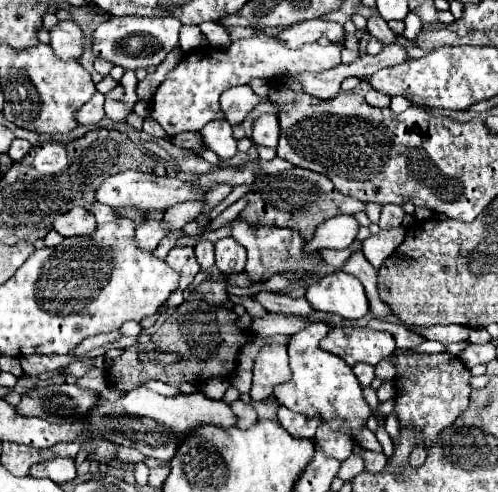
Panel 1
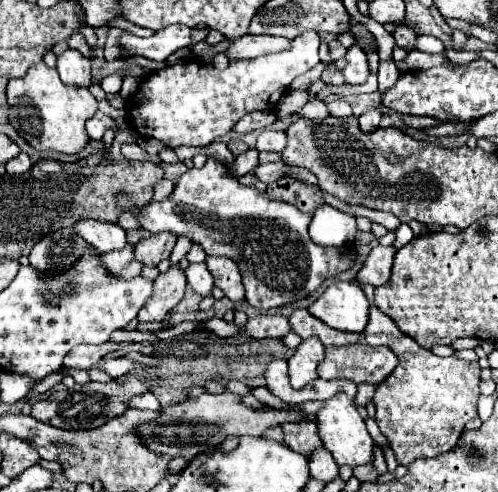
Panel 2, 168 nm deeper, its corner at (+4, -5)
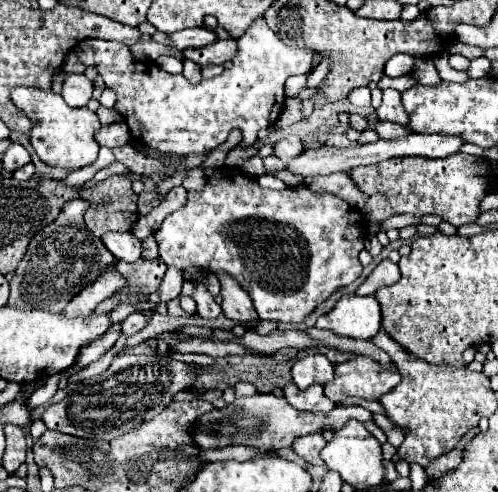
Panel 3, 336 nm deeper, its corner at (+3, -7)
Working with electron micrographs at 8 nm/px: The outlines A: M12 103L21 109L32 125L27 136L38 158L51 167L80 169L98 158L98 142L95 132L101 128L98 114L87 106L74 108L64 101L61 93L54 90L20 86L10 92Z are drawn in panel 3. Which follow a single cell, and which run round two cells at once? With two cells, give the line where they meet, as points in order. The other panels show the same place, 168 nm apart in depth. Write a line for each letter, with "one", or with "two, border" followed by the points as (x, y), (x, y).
A: one

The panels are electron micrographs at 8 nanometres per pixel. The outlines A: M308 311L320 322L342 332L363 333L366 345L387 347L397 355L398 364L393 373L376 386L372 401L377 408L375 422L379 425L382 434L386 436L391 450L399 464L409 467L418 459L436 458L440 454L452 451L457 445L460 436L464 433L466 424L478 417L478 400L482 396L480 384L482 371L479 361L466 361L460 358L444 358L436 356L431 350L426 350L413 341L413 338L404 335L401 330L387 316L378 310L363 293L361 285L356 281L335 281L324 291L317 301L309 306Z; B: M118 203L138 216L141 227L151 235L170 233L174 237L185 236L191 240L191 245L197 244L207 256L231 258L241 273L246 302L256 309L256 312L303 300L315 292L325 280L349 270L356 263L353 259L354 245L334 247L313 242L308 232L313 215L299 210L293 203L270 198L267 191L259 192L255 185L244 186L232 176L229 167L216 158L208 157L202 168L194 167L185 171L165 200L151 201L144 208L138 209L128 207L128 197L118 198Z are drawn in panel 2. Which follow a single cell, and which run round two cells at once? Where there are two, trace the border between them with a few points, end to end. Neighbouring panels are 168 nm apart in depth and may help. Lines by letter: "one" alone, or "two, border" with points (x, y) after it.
A: two, border (373, 304), (369, 308), (368, 320), (363, 332)
B: one

